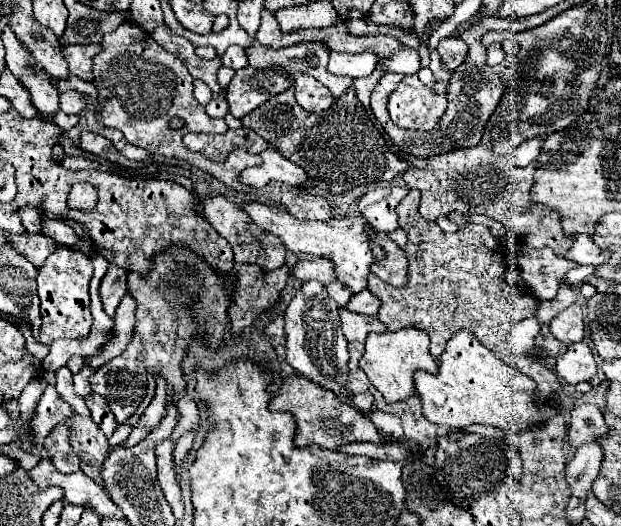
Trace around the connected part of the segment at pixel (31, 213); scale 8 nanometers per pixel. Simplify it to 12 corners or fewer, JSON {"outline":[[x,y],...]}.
{"outline":[[33,205],[19,211],[29,233],[41,233],[41,211]]}

